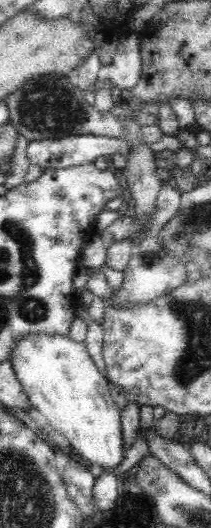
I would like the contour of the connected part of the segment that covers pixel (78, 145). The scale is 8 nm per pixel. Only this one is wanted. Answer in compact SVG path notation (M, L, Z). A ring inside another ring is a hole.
M78 134L70 137L61 137L56 140L46 138L35 142L27 142L28 159L32 165L44 170L49 169L68 169L68 166L88 165L100 156L114 155L123 156L126 161L131 156L131 145L126 139L106 137L94 134Z

